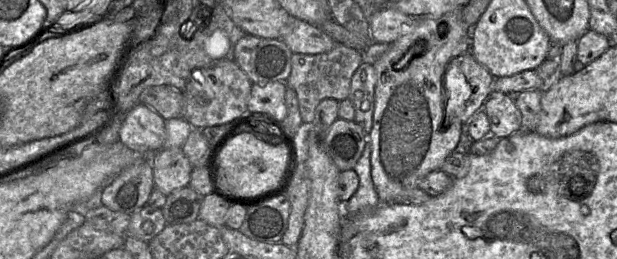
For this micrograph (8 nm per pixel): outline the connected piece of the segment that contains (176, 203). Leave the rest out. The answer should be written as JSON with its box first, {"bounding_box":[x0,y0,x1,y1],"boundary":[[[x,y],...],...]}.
{"bounding_box":[161,186,203,225],"boundary":[[[190,186],[173,190],[167,195],[166,202],[161,208],[166,225],[189,223],[198,219],[203,197]]]}

